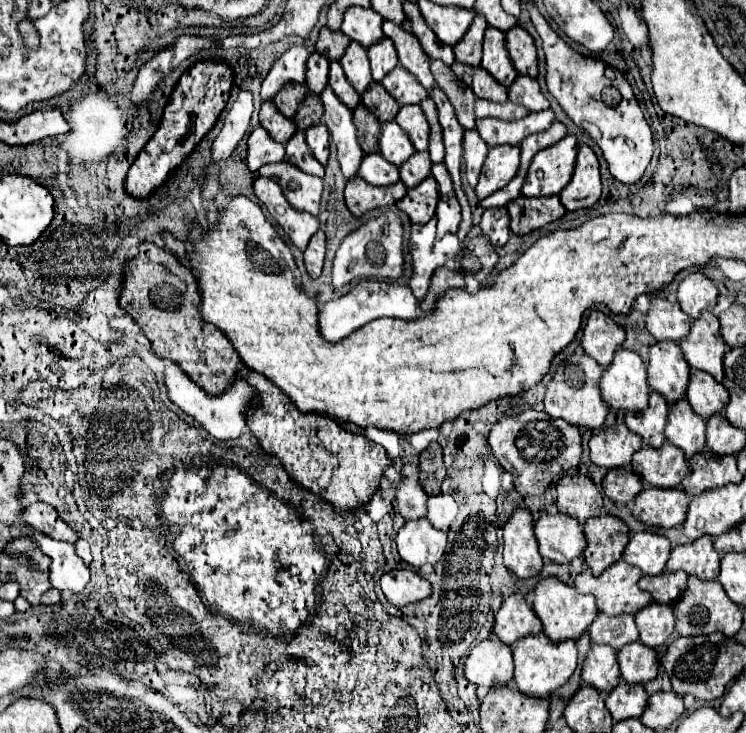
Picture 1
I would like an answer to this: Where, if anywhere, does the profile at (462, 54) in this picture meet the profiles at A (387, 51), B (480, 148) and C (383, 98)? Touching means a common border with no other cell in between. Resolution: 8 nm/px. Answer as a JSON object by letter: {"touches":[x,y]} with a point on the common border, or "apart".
{"A":"apart","B":"apart","C":"apart"}

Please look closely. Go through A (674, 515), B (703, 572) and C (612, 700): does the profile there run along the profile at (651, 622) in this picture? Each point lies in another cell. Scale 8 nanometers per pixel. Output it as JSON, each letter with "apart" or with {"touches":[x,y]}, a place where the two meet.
{"A":"apart","B":"apart","C":"apart"}

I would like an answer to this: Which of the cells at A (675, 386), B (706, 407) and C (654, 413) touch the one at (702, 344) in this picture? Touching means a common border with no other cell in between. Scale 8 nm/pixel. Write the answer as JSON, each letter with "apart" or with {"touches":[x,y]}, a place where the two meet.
{"A":{"touches":[684,356]},"B":{"touches":[707,372]},"C":"apart"}

